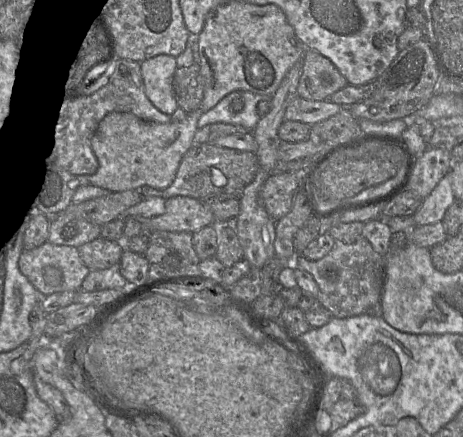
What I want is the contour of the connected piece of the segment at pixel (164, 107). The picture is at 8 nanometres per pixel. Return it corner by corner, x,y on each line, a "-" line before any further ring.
156,55
142,61
140,67
146,96
159,111
171,115
178,108
173,91
176,57

